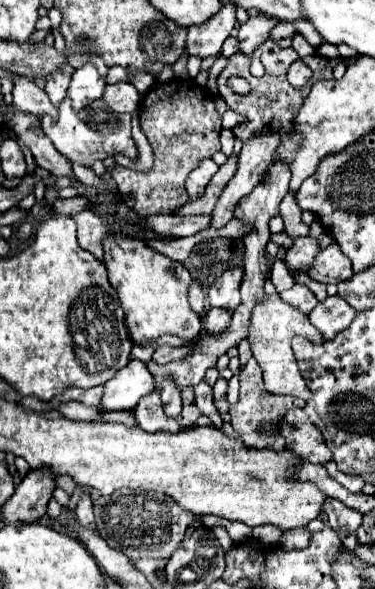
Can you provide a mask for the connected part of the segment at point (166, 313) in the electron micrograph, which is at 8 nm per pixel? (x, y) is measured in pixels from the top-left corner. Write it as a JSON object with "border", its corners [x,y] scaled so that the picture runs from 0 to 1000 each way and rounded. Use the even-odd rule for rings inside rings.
{"border":[[[323,396],[291,402],[275,413],[275,419],[280,419],[275,447],[280,447],[285,460],[291,460],[291,480],[317,497],[317,511],[323,511],[323,518],[333,525],[333,552],[339,552],[344,572],[349,572],[349,579],[360,586],[419,582],[435,565],[456,565],[456,569],[477,572],[483,579],[531,576],[531,569],[536,569],[536,538],[509,525],[509,518],[499,511],[499,491],[509,484],[509,467],[483,447],[456,443],[451,436],[397,423],[381,406],[360,406],[360,402],[323,399]]]}

